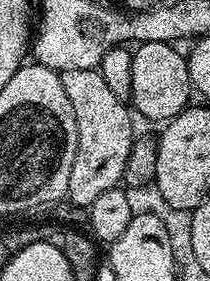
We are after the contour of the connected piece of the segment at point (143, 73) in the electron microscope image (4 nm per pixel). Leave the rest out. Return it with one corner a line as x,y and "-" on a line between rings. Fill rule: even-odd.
151,41
135,46
132,54
134,87
130,105
137,114
140,112
148,121
167,123
189,108
193,100
191,97
194,97
194,90
188,70
188,58
183,52
180,54
176,47
167,41

